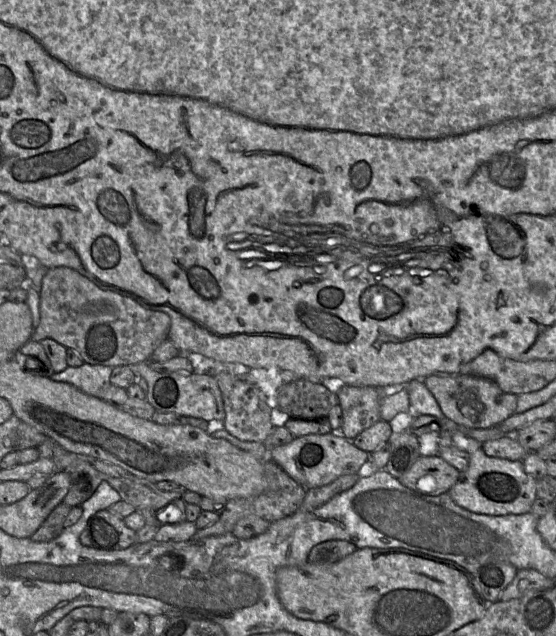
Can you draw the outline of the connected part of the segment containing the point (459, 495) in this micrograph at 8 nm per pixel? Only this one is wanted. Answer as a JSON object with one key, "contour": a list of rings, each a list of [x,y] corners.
{"contour":[[[472,438],[464,440],[463,450],[469,453],[469,465],[460,472],[456,483],[447,492],[452,500],[458,506],[477,514],[501,516],[530,513],[537,498],[537,480],[524,471],[522,461],[487,456],[481,445]]]}

